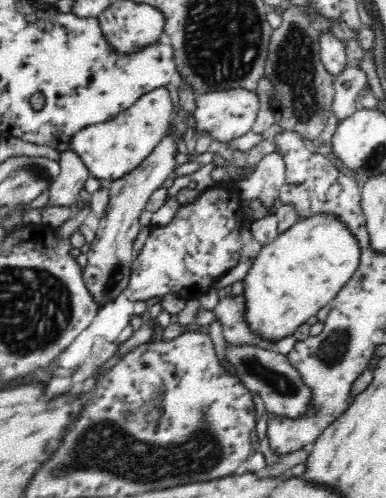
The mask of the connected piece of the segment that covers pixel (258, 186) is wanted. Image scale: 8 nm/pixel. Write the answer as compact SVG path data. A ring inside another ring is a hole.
M276 152L266 154L249 176L238 182L239 197L242 201L259 201L268 215L266 220L274 218L276 202L285 181L285 163Z

